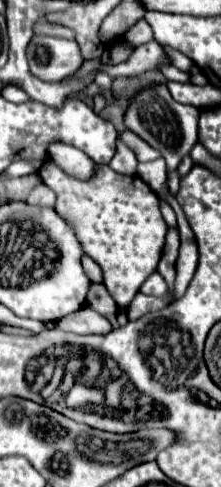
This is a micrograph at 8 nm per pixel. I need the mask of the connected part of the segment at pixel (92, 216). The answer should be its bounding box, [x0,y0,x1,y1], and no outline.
[39,159,167,311]

